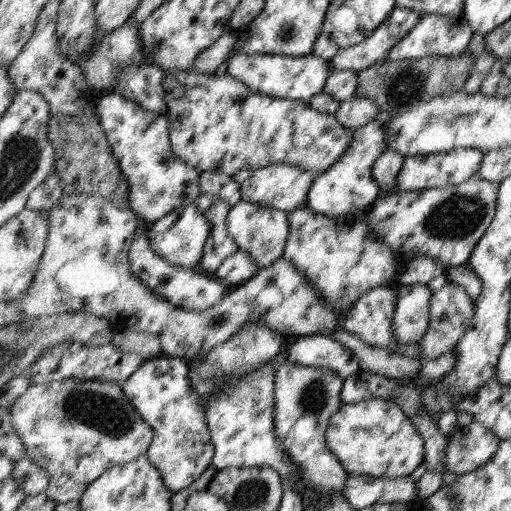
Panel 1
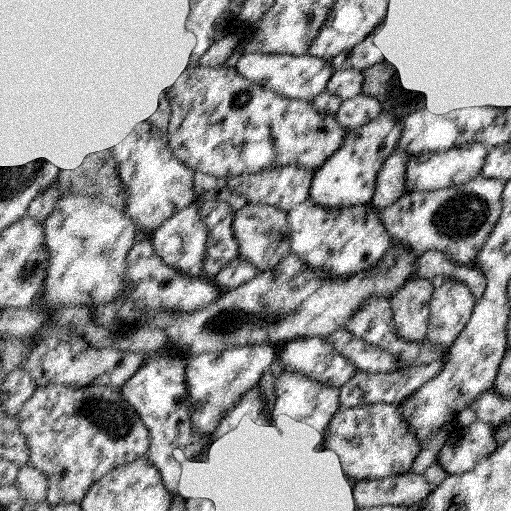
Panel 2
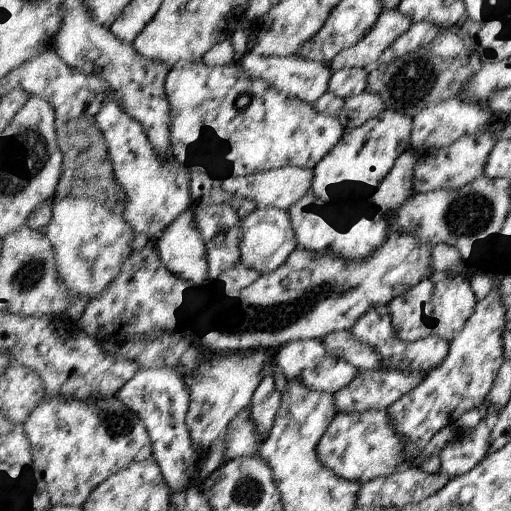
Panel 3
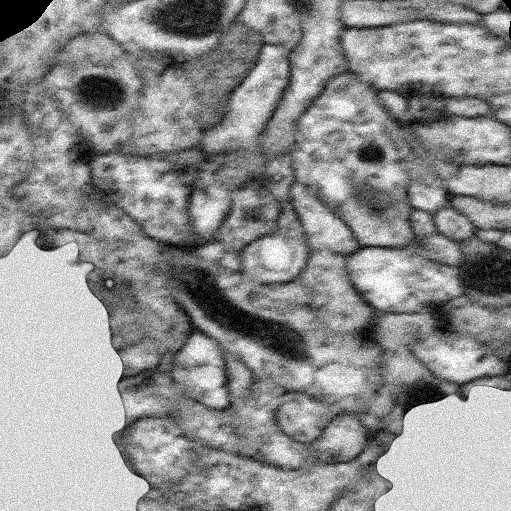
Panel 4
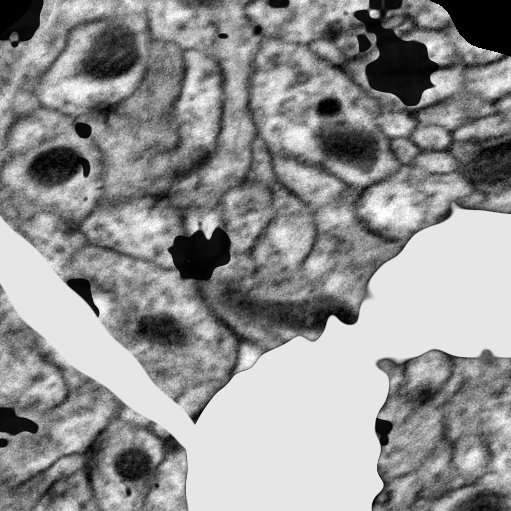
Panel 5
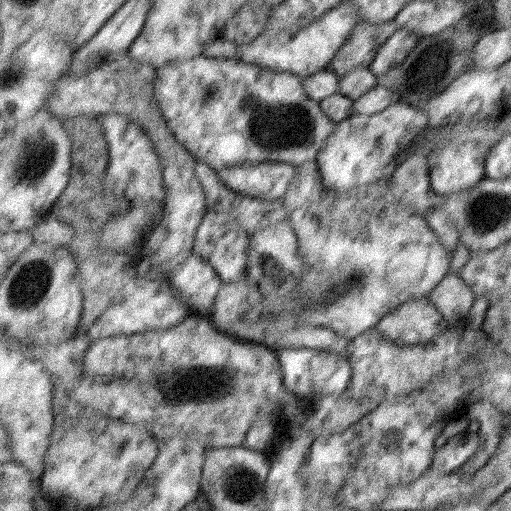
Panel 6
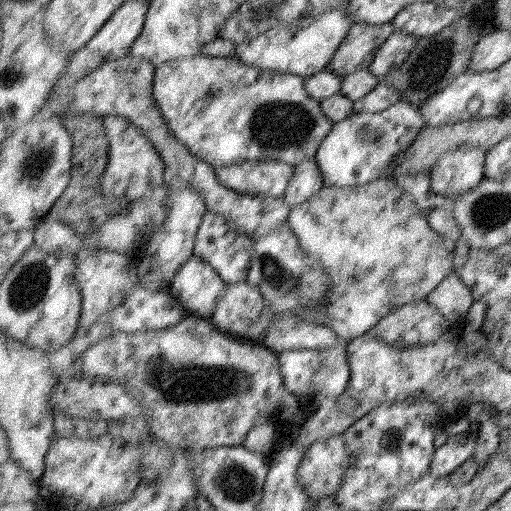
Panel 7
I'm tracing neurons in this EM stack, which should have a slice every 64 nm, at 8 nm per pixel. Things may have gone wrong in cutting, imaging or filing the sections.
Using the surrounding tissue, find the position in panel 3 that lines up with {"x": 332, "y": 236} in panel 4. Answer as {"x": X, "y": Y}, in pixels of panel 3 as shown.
{"x": 287, "y": 183}

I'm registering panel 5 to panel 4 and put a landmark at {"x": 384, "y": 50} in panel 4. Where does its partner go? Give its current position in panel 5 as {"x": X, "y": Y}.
{"x": 295, "y": 7}

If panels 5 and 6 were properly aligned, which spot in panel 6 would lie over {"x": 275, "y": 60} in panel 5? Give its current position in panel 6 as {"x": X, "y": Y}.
{"x": 180, "y": 85}

